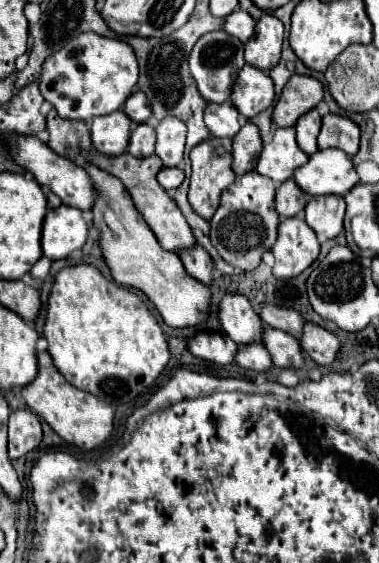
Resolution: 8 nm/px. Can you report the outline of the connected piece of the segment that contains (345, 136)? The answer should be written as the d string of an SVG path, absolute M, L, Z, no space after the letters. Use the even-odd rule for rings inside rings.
M326 114L322 118L322 130L318 134L320 150L338 148L352 158L358 152L358 142L360 142L360 128L350 118L334 114Z

